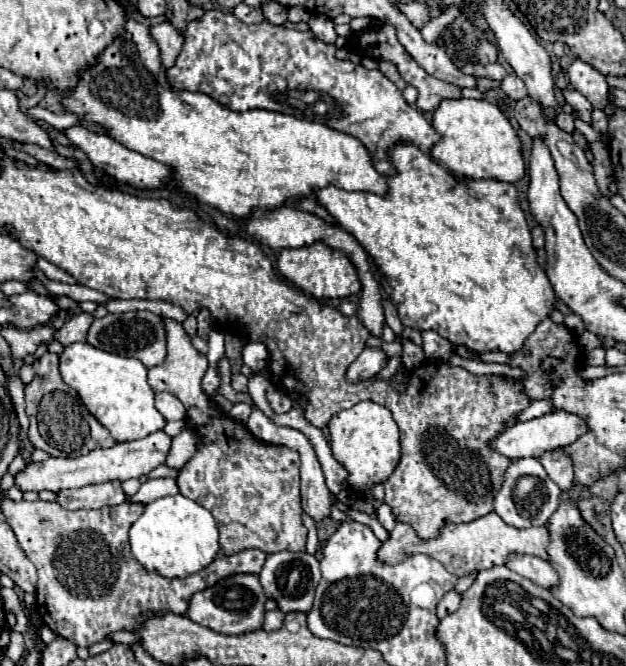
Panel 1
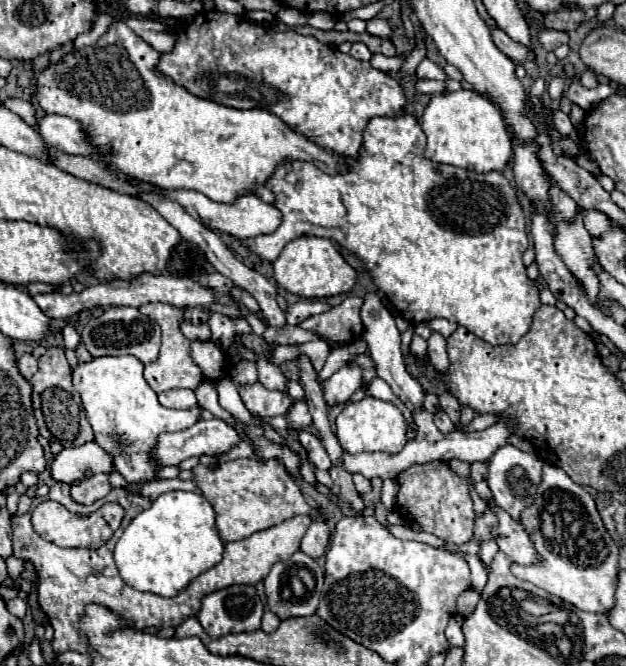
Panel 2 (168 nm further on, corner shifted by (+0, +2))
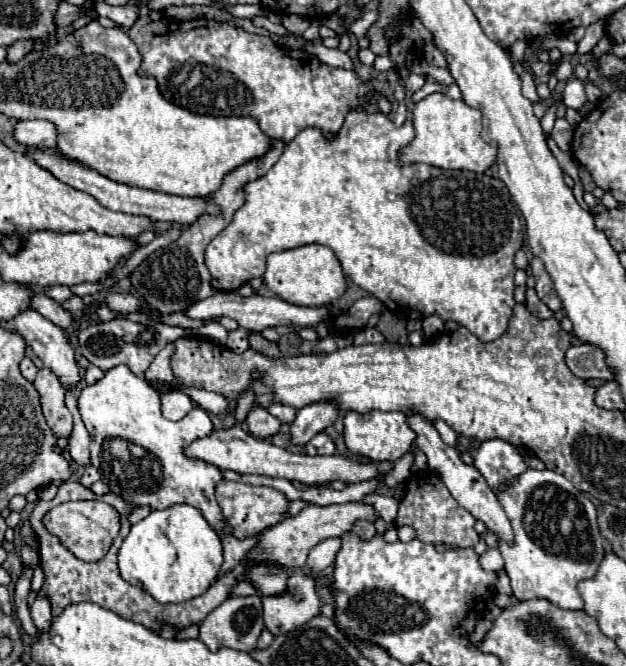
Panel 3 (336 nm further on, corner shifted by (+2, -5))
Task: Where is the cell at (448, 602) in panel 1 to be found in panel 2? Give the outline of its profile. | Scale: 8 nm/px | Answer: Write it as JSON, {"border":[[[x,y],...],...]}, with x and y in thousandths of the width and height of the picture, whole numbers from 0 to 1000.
{"border":[[[743,886],[733,898],[730,898],[730,925],[746,925],[756,919],[759,907],[765,901],[765,892],[759,886]]]}

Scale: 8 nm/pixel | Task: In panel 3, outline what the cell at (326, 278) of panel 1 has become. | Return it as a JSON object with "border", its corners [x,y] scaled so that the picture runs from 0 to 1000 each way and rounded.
{"border":[[[484,368],[474,374],[433,380],[427,386],[427,407],[420,413],[420,422],[452,452],[484,461],[529,458],[548,443],[554,431],[545,395],[538,392],[535,380],[519,368]]]}

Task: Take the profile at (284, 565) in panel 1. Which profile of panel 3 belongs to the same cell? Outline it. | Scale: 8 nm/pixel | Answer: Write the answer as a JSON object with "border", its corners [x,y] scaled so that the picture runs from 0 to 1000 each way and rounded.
{"border":[[[474,857],[474,863],[462,869],[462,887],[455,887],[455,893],[446,893],[442,899],[420,896],[423,944],[439,956],[462,950],[500,929],[510,911],[513,905],[506,905],[500,875]]]}

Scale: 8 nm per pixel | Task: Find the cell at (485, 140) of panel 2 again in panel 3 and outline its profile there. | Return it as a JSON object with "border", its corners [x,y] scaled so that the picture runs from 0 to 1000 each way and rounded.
{"border":[[[692,140],[663,158],[657,176],[663,206],[637,227],[641,248],[682,245],[701,254],[746,254],[772,260],[791,245],[788,221],[768,209],[768,167],[756,167],[756,161],[740,152],[727,152],[711,140]]]}

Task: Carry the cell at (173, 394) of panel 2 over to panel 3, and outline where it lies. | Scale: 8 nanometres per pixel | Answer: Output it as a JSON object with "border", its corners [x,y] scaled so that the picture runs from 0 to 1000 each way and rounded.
{"border":[[[267,587],[257,593],[257,614],[267,629],[286,632],[308,614],[308,602],[289,587]]]}

